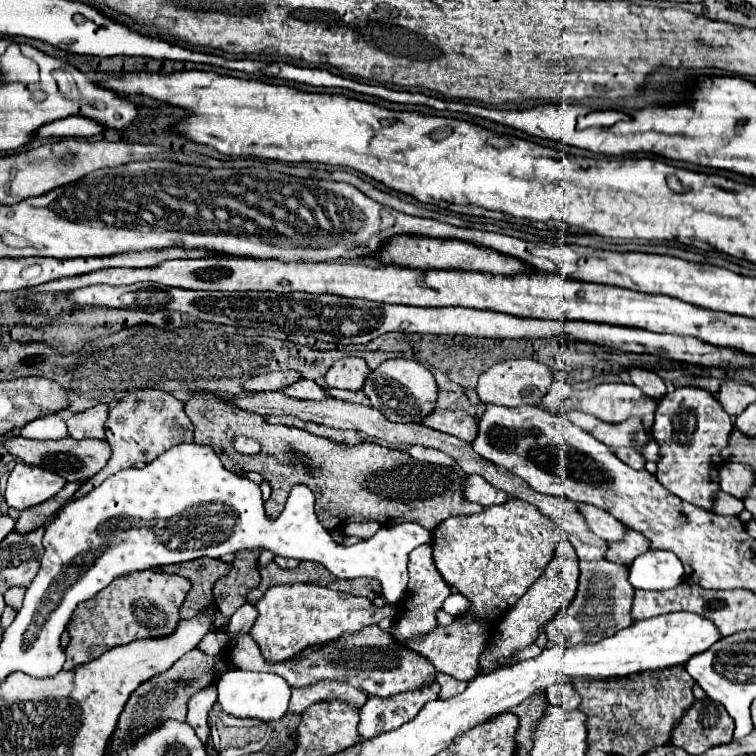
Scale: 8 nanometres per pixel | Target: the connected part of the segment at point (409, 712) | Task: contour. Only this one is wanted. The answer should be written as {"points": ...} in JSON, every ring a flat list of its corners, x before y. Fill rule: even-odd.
{"points":[[439,684,425,686,423,690,401,692,389,698,369,696,365,706,361,708,359,720,359,734,363,738,373,738,375,734,383,734,403,726,405,722,413,720,421,706,435,700,439,696]]}

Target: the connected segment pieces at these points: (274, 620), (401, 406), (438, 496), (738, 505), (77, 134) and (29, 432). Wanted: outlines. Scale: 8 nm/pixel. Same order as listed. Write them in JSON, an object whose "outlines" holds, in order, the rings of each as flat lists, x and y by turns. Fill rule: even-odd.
{"outlines":[[[281,584,271,586,259,602,255,602,257,620,249,634,259,644,261,654,267,662,285,662,287,658,299,654,299,650,311,646,323,646,331,640,337,640,343,634,353,634,365,626,377,624,381,618,397,616,399,608,393,604,375,606,371,600,361,596,351,596,335,592,317,584]],[[393,358,383,362,377,370,369,372,363,392,369,398,371,408,379,410,387,420,421,424,423,418,435,410,439,388,433,374,423,364,405,358]],[[195,392,185,404,185,412,195,426,195,442,215,448,215,454,223,460,227,470,235,474,259,472,271,484,273,494,265,502,265,514,271,520,283,512,287,496,295,484,305,484,313,492,317,518,327,530,363,520,375,520,379,524,407,520,433,532,435,526,451,516,485,510,485,506,465,500,465,476,457,474,455,468,419,462,401,450,383,448,373,442,343,446,305,430,271,426,263,416,235,410,235,406,219,402,219,396,205,392],[237,434,255,438,261,444,261,452,255,456,241,456,235,452,231,442]],[[721,492,719,498,715,500,715,514,721,514,721,516,739,516,743,510,743,502,739,502,737,498,731,498,729,494]],[[65,118,59,122,51,122,51,126,43,126,39,130,39,138,55,136,55,138,87,138,99,134,99,126,95,122,87,122,87,118]],[[51,414,51,416,35,418,29,424,25,424,19,430,19,436,33,438,33,440,59,440,67,436,67,426,57,414]]]}

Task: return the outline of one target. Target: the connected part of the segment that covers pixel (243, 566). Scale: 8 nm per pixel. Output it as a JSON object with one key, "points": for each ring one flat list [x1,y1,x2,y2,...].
{"points":[[243,550,235,554,231,572,213,586,215,602,221,614,231,616,247,602,247,592,259,584,257,550]]}

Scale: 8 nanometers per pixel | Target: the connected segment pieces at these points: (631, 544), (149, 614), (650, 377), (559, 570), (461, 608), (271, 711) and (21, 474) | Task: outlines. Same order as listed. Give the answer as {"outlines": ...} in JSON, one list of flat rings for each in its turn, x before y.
{"outlines":[[[627,530,627,538,623,542,609,542,607,560,615,564,631,564,643,552,647,552,647,538,643,538,643,534,635,534,635,530]],[[143,570,127,578,117,578,111,582,111,586,107,586,107,590,101,590,95,598,81,602,75,608,71,622,67,624,71,642,65,648,67,660,63,668,73,670,99,658,103,652,129,644,133,640,165,638,173,634,181,620,179,608,189,590,191,582,187,578,159,570]],[[631,368,629,370,629,376,633,380,635,386,639,386,647,396,659,400,667,394,667,386,665,382,651,370,643,370,643,368]],[[561,542,555,550,555,556,553,560,547,564,545,572,537,578,537,582,527,590,527,594,505,614,503,622,499,624,497,628,497,634,499,638,489,646,485,648,485,652,479,656,479,674,487,674,487,672,493,672,501,666,513,666,517,664,517,660,513,658,519,650,531,646,541,628,553,618,557,616,573,598,575,598,575,592,577,592,577,578,579,578,579,566,577,566,577,554,571,546,571,542]],[[453,592,453,594,447,598,447,602,443,602,443,610,445,610,447,614,451,614,451,616,463,614,463,612,467,610,467,606,469,606,467,598,463,598,459,592]],[[229,670,216,682,218,696,217,702,223,706,227,714,239,716,239,718,259,718,263,722,277,720,287,712,291,686,277,674,265,674,265,672,245,672,245,670]],[[17,462,7,480,5,502,15,510,25,510,53,498,65,484,65,478,45,468]]]}

